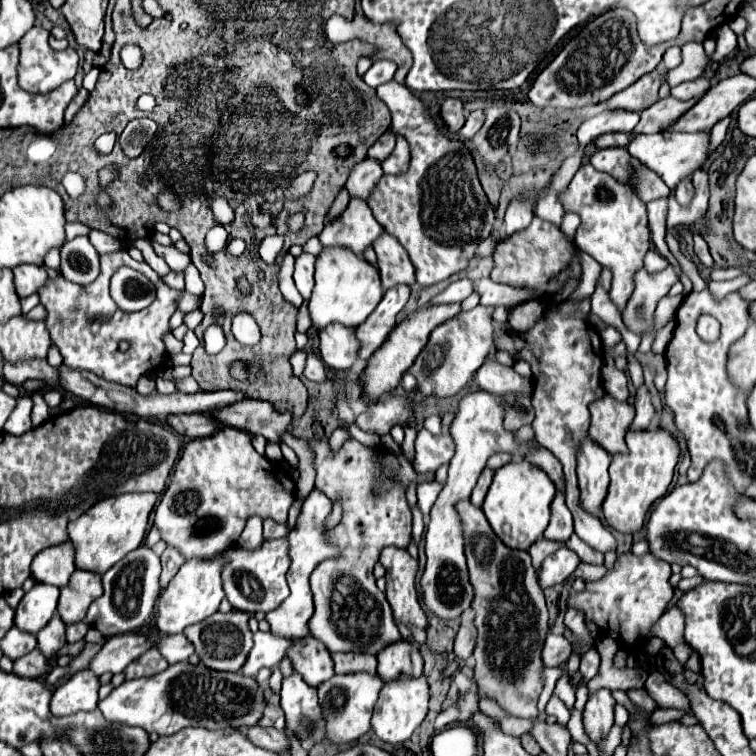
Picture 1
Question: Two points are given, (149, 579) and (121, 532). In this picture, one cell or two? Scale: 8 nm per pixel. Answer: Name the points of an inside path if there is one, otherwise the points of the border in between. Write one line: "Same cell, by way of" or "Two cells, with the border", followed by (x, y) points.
Two cells, with the border (102, 575), (111, 566), (117, 564), (119, 560), (125, 558), (129, 552), (133, 552), (133, 550), (136, 550), (143, 544)

